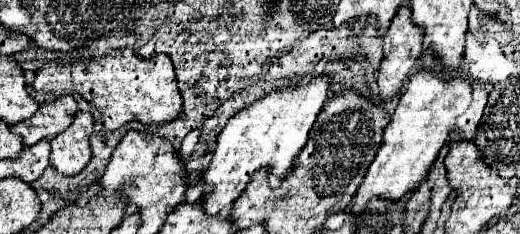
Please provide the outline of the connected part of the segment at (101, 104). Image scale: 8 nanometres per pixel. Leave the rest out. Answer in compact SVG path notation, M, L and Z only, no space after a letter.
M110 50L104 56L96 56L88 62L72 64L44 64L32 82L34 90L54 92L54 90L72 90L78 92L84 100L96 106L102 114L102 124L106 130L116 130L126 122L138 120L146 126L158 126L174 120L182 110L182 96L178 92L178 82L170 56L158 54L150 60L142 60L132 54L134 50Z

